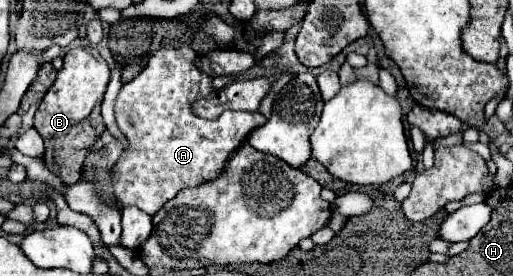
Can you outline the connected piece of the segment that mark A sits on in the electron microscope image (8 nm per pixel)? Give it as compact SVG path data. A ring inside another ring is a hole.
M189 44L177 48L161 48L151 56L145 70L127 82L115 102L117 126L127 138L123 156L115 162L113 168L113 196L119 208L137 206L139 210L153 216L167 200L175 198L179 190L187 186L199 186L211 178L217 178L225 166L225 160L239 148L247 134L261 126L265 118L259 112L225 112L219 120L203 120L191 112L191 102L211 94L211 78L197 70L193 64L195 50Z

